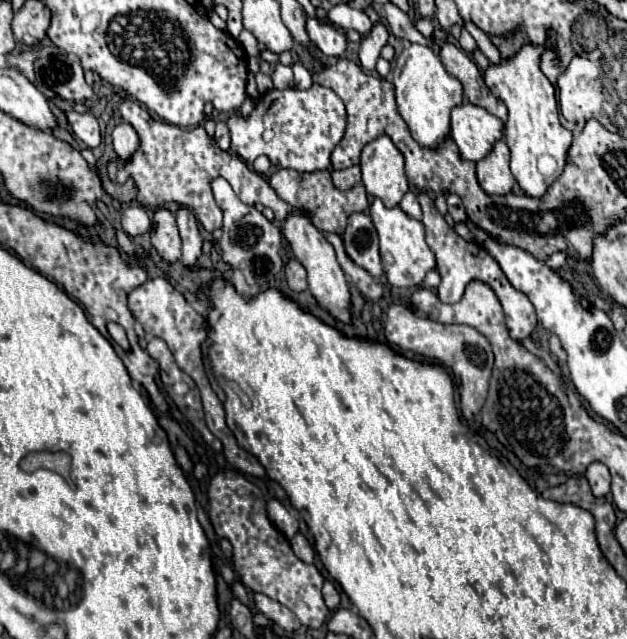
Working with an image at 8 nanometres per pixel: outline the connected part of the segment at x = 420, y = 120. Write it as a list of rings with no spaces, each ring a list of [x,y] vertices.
[[[408,44],[394,62],[392,84],[396,88],[396,104],[406,120],[414,140],[424,148],[438,148],[450,136],[450,110],[462,104],[462,84],[450,76],[430,46]]]

